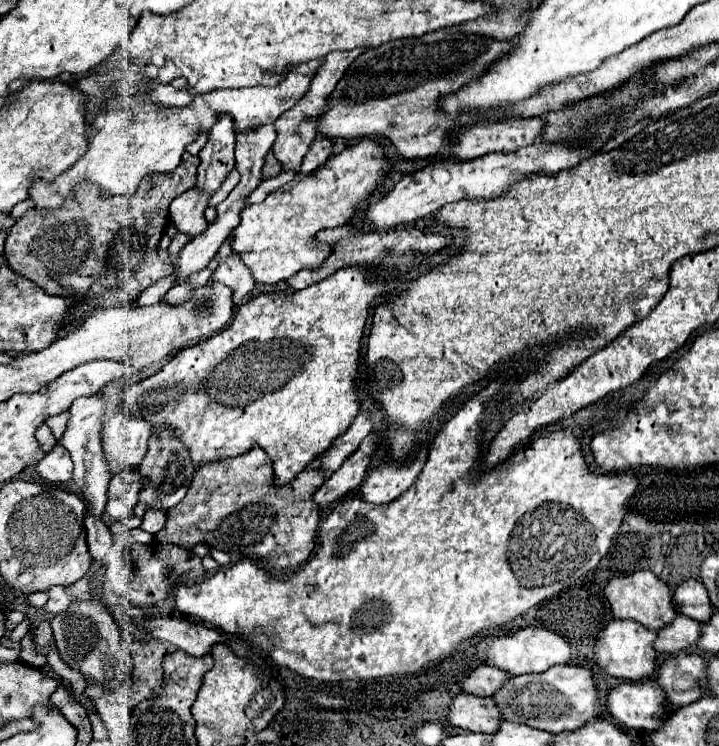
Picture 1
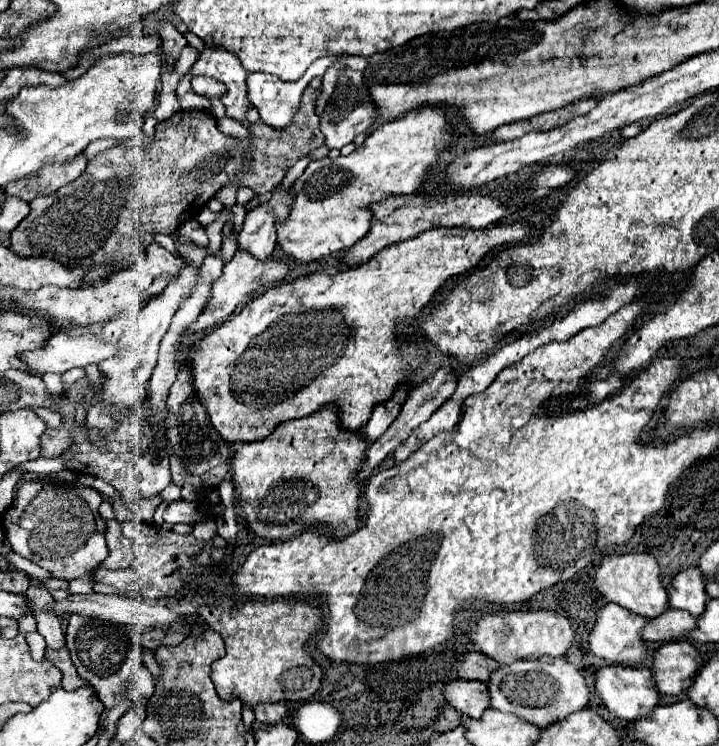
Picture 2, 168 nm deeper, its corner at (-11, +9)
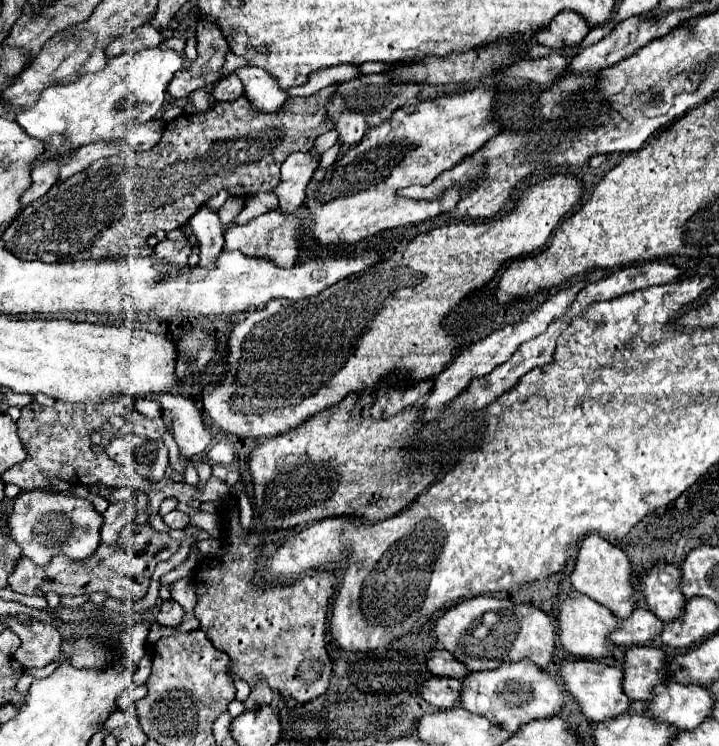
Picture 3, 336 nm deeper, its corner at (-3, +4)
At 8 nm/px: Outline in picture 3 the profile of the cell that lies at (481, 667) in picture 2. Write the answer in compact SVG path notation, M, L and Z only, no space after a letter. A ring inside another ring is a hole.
M431 650L427 654L427 668L435 676L449 676L459 680L467 674L467 668L459 664L447 650Z

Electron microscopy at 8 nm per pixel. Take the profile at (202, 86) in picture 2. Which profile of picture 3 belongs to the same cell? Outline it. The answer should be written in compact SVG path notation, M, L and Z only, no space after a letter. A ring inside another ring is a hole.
M231 74L231 76L217 82L217 86L213 90L213 96L217 100L229 100L231 102L231 100L237 100L239 96L243 96L243 92L245 92L243 82L239 80L237 74Z

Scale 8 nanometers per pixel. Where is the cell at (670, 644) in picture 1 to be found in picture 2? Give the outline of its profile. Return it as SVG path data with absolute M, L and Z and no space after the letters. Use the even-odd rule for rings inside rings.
M669 609L659 619L651 619L643 627L643 639L653 643L677 641L677 637L687 637L695 629L695 617L681 609Z

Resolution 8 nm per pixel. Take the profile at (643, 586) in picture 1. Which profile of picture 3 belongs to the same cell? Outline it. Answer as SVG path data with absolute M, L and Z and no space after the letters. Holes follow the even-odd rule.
M587 534L581 540L579 546L579 554L573 566L573 572L569 576L569 582L573 584L573 588L581 594L587 594L589 598L593 598L595 602L599 602L601 606L609 608L615 616L625 618L633 612L635 608L635 592L633 592L633 582L631 582L631 564L627 554L609 544L605 538L597 536L597 534Z

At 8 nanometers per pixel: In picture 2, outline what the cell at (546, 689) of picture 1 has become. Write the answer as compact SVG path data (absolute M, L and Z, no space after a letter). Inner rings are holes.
M565 657L555 659L553 663L515 661L507 667L503 665L487 681L487 687L491 687L491 707L499 711L511 711L513 715L519 715L521 719L527 719L529 723L535 723L543 729L575 711L589 707L591 699L591 691L581 669L577 669Z

